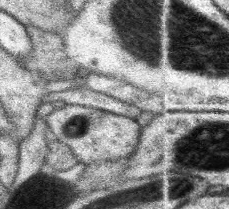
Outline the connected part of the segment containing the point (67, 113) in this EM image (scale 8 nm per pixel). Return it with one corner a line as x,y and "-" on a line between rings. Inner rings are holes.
67,105
45,116
45,122
57,141
67,145
83,164
128,157
136,149
143,120
113,115
90,107

